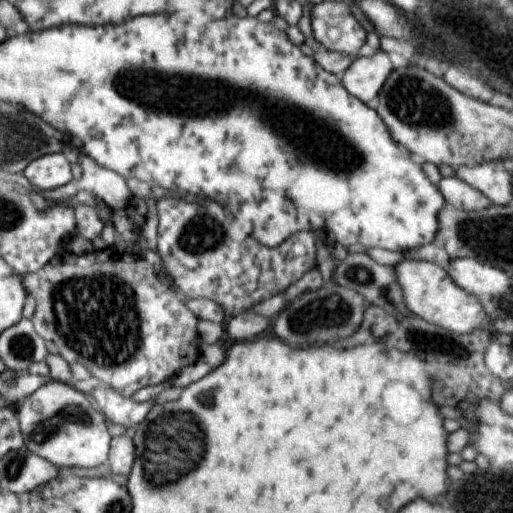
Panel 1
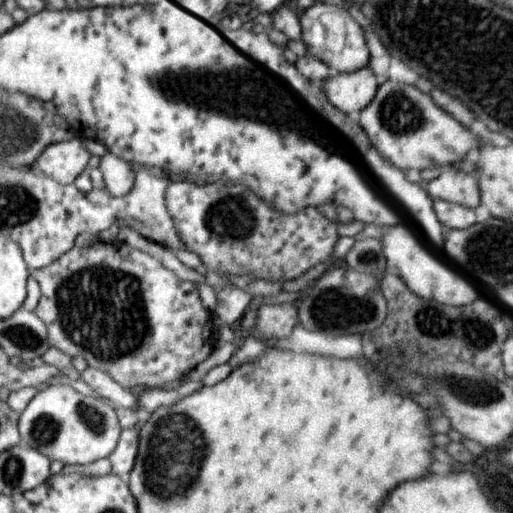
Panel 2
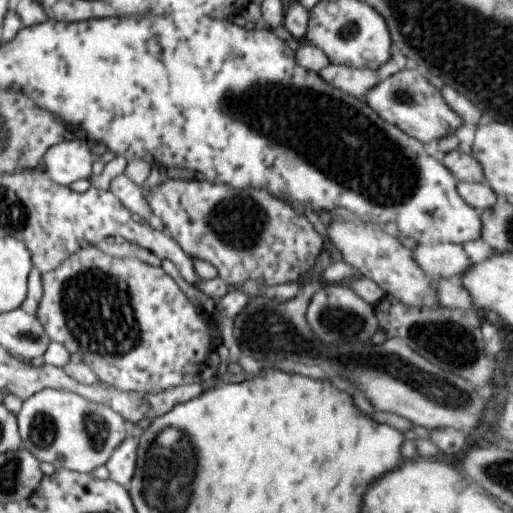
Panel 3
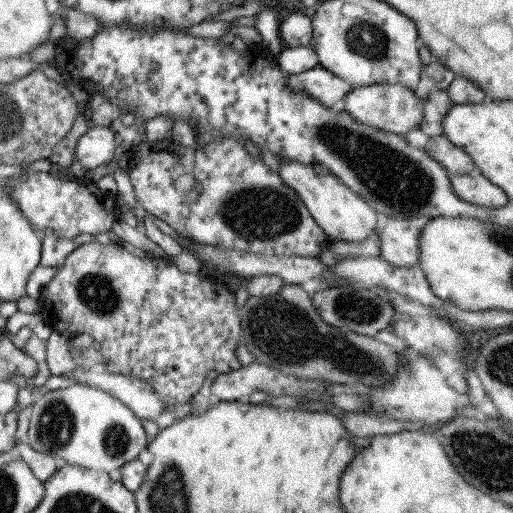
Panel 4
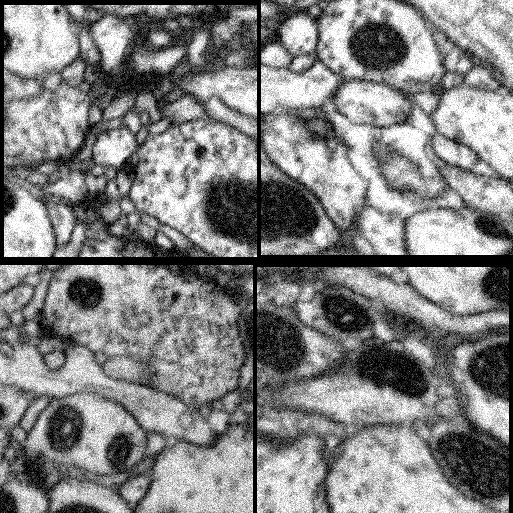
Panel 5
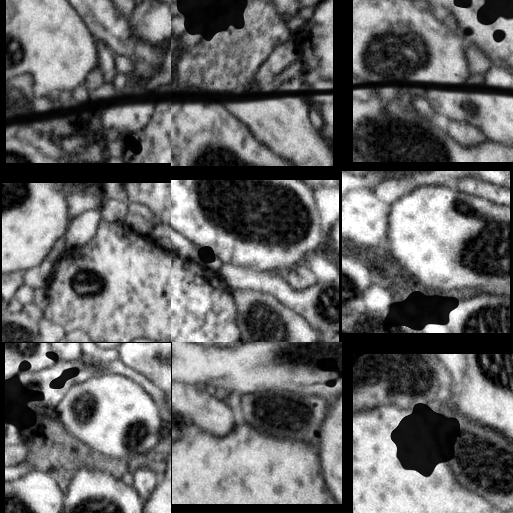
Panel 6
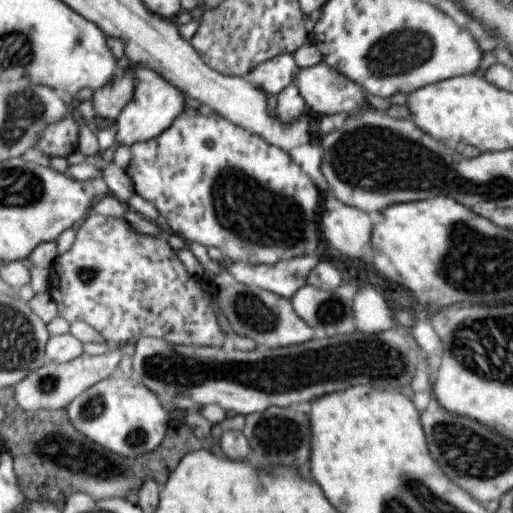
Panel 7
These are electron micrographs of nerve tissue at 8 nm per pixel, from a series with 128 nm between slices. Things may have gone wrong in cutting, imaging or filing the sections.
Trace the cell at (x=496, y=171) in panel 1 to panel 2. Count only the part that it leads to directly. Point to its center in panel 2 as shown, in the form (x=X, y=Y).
(x=451, y=185)

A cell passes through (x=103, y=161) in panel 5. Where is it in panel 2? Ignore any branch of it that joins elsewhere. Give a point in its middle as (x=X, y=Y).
(x=65, y=162)

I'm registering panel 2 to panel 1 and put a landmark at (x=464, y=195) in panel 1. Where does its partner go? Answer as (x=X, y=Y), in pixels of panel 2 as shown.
(x=448, y=213)

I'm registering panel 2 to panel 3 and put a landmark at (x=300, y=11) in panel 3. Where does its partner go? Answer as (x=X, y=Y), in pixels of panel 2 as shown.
(x=292, y=19)

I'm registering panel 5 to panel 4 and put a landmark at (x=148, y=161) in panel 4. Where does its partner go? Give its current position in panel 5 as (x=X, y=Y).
(x=151, y=165)

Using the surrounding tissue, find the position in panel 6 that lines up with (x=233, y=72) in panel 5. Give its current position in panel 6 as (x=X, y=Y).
(x=222, y=81)

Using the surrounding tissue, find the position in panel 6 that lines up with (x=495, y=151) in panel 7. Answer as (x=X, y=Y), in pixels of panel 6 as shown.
(x=505, y=131)

